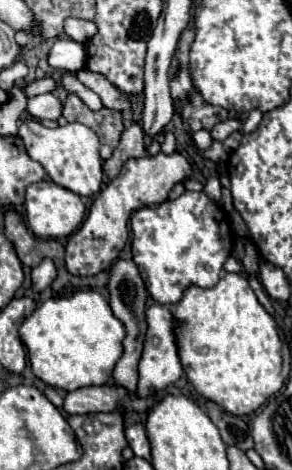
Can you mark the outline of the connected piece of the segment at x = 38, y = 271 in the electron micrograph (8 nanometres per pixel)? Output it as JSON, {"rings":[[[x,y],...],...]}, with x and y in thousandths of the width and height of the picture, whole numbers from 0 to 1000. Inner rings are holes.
{"rings":[[[147,549],[147,557],[113,570],[106,596],[113,596],[113,621],[154,617],[188,596],[188,562],[182,562],[182,553]]]}

